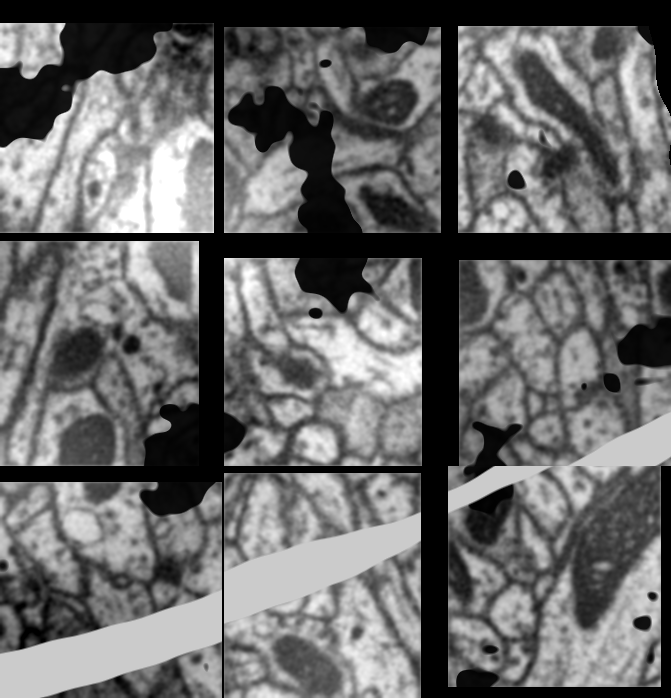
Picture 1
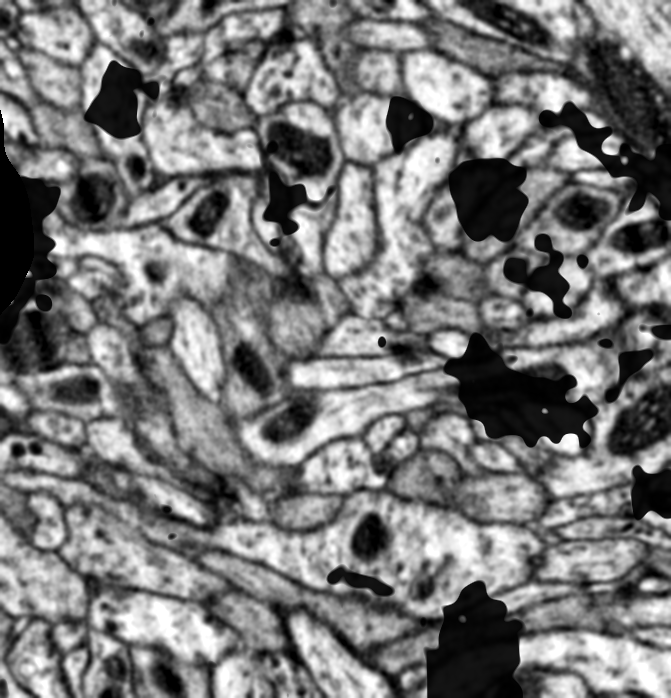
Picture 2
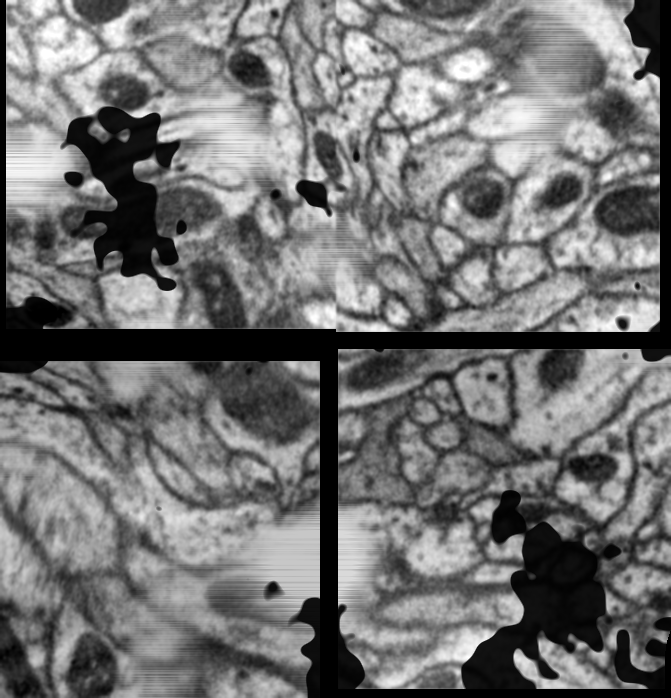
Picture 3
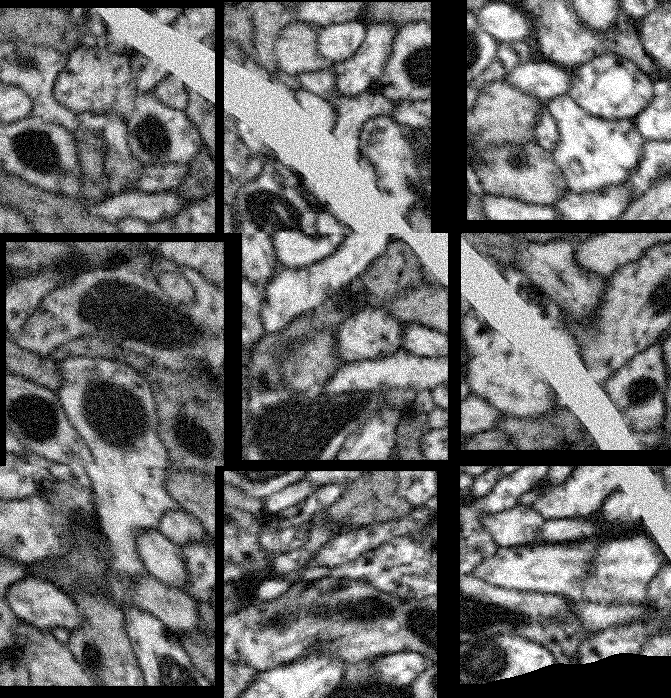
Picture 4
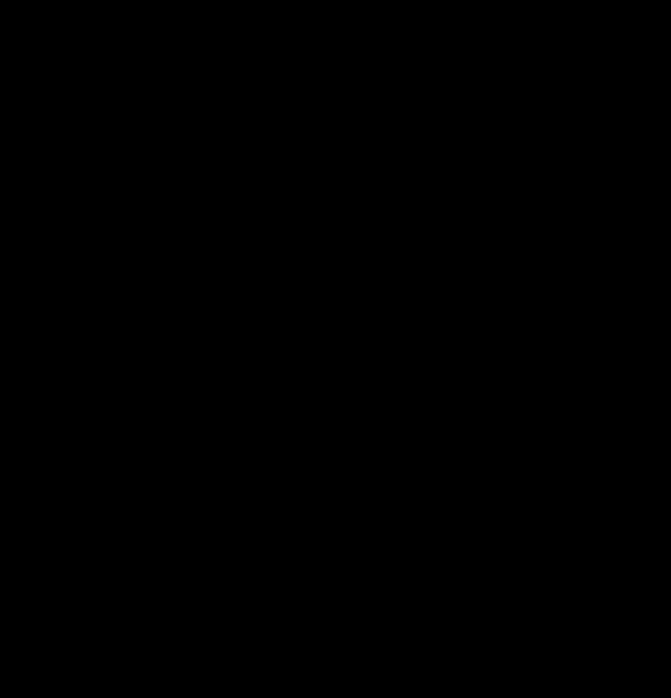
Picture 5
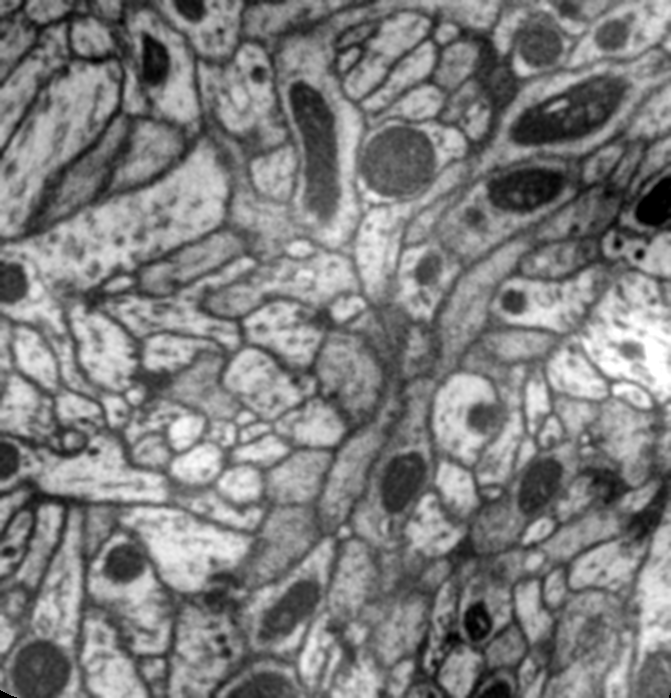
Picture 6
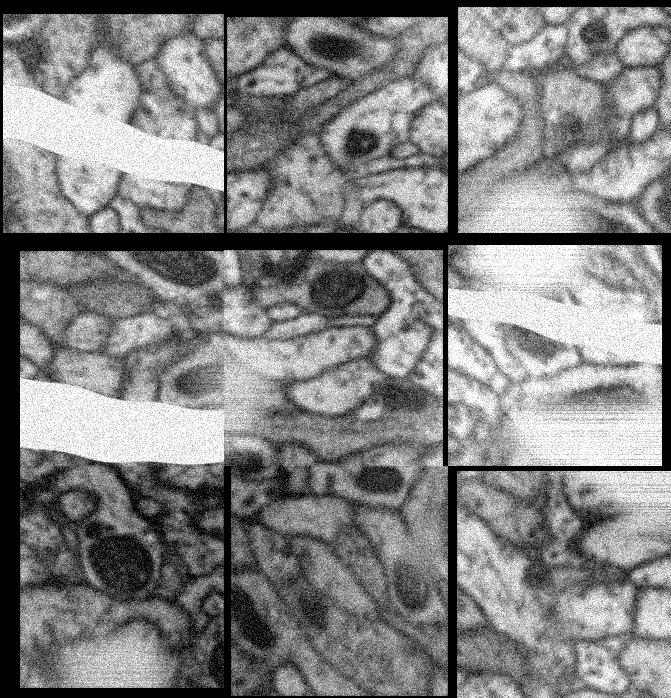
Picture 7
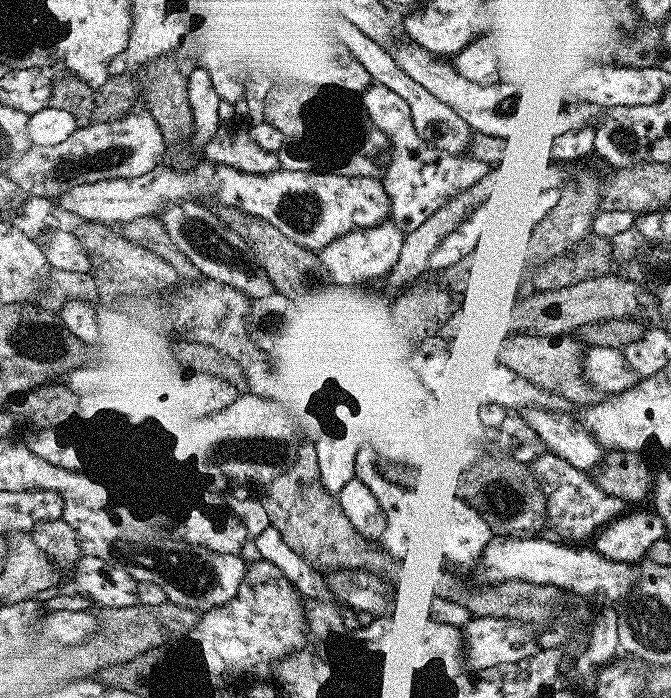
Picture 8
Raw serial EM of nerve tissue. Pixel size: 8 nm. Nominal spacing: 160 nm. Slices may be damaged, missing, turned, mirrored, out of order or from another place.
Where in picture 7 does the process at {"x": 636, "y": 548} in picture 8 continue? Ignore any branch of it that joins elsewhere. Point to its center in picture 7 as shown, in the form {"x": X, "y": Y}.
{"x": 75, "y": 505}

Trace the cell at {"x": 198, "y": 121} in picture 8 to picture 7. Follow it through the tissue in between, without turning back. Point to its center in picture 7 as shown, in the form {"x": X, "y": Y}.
{"x": 226, "y": 257}

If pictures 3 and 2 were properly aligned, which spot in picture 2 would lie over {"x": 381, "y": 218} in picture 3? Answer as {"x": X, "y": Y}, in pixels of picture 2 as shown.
{"x": 437, "y": 282}

